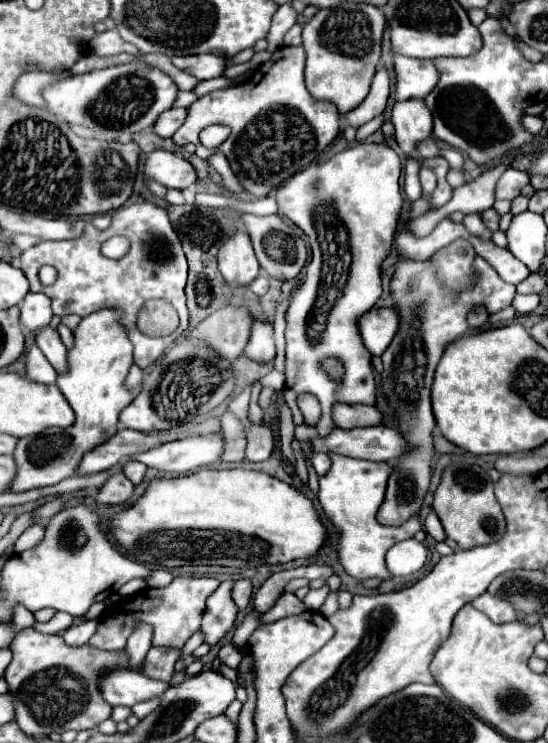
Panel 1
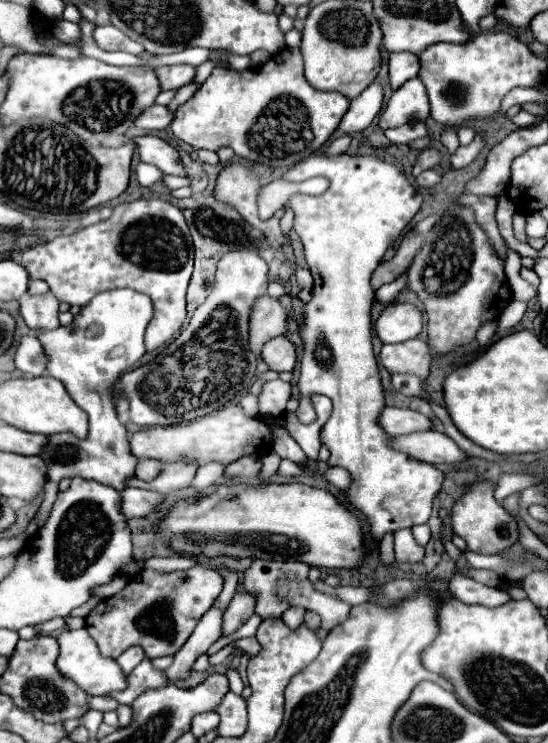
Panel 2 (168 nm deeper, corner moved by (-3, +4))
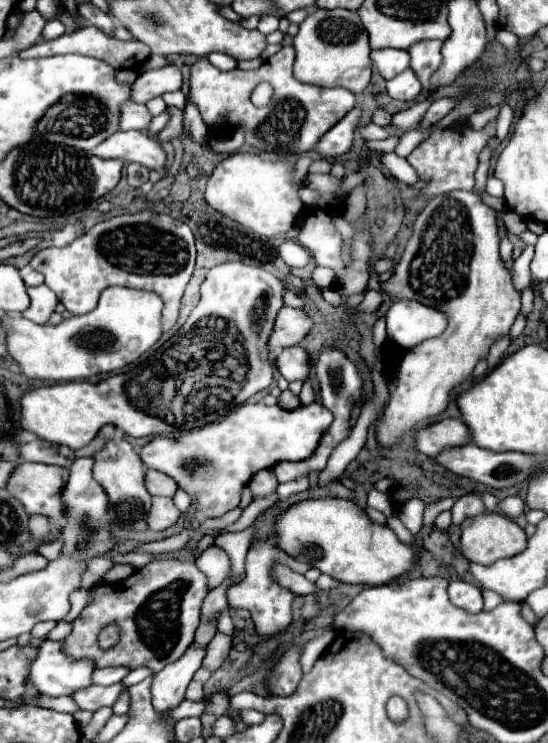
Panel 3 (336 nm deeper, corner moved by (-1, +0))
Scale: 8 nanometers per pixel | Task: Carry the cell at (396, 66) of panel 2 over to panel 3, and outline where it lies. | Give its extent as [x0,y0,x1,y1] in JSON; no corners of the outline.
[371,48,409,80]

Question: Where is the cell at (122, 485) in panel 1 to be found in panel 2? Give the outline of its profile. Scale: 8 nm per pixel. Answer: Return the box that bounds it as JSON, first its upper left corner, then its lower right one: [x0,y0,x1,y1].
[121,488,163,518]

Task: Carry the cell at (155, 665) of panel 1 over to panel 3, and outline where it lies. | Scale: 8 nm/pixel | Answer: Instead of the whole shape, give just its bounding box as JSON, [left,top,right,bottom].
[73,684,125,710]

